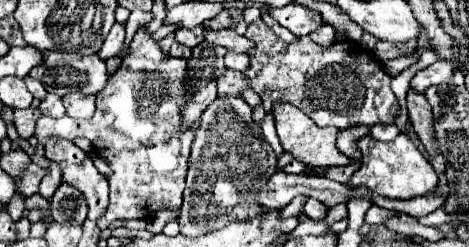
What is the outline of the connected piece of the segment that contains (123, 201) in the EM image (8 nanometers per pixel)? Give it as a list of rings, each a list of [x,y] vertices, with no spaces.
[[[138,29],[130,45],[130,55],[122,59],[120,69],[114,75],[110,75],[106,87],[98,93],[94,117],[90,119],[40,117],[36,121],[36,139],[42,145],[46,145],[46,139],[52,135],[60,139],[68,139],[68,141],[86,137],[94,145],[96,155],[106,159],[106,163],[110,165],[112,169],[112,175],[108,179],[110,203],[108,203],[106,213],[98,219],[100,229],[106,229],[116,219],[144,219],[152,211],[158,211],[158,209],[174,209],[174,211],[180,209],[192,139],[194,139],[196,127],[200,125],[200,119],[198,119],[190,129],[182,127],[180,111],[186,103],[186,95],[184,95],[186,67],[188,67],[188,59],[164,55],[158,43],[152,41],[152,37],[144,29]]]

